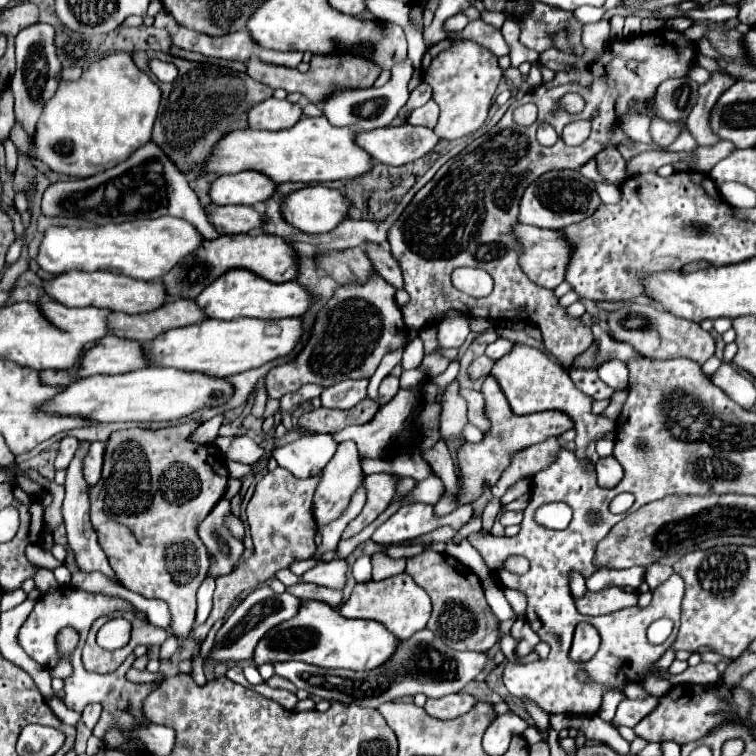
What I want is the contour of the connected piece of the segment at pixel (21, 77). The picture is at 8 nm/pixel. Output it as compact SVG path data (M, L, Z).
M35 23L25 27L15 39L15 55L17 69L11 79L11 87L15 93L15 117L25 127L25 131L33 133L35 123L43 111L43 105L53 97L57 85L61 81L61 61L55 49L55 29L49 23Z

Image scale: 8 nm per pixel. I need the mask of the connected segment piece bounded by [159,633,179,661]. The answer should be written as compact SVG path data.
M169 633L169 637L167 637L167 641L161 645L161 653L159 653L159 661L163 661L163 659L169 659L171 655L173 655L173 651L179 647L179 639L177 637L173 637L171 633Z

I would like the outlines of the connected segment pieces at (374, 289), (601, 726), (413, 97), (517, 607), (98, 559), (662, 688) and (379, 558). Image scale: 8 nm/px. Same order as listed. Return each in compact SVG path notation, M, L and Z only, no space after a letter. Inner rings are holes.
M377 273L371 275L363 285L361 283L351 283L351 285L341 285L335 289L333 297L319 309L311 337L307 341L307 345L301 349L301 353L279 367L273 367L267 377L265 377L265 391L271 399L281 399L287 391L297 391L301 385L305 383L319 383L323 387L335 385L339 381L345 379L369 379L377 365L381 363L381 359L395 351L399 345L403 345L405 337L407 337L407 327L403 323L401 311L395 303L395 287L389 285L383 277L379 277Z
M551 715L551 727L557 733L561 729L581 729L585 733L587 741L597 741L597 743L611 745L613 749L617 749L623 755L629 753L629 743L619 735L619 731L613 725L605 723L599 715L581 715L581 717Z
M421 81L421 83L419 83L419 87L415 87L415 89L413 89L413 93L409 95L407 105L405 105L405 107L401 109L401 113L399 113L399 119L401 119L401 121L405 121L405 119L407 119L407 115L409 115L413 109L417 109L417 107L425 105L429 99L431 99L431 87L429 87L425 81Z
M505 589L505 597L507 597L509 605L513 607L515 615L517 615L517 617L523 617L523 613L525 613L525 607L527 607L525 595L523 595L523 593L519 593L519 591L513 591L513 589Z
M81 443L75 459L71 461L71 465L67 467L67 481L65 481L65 499L63 499L63 521L65 521L65 529L67 529L67 537L69 537L69 549L73 551L75 555L75 561L77 561L77 567L79 571L101 571L105 573L107 577L113 577L113 571L107 563L107 557L103 553L103 549L99 547L97 543L97 535L95 535L95 529L91 527L91 521L89 521L89 499L87 499L87 483L81 473L81 461L85 457L89 449L89 443Z
M659 675L647 677L647 679L639 681L639 683L641 683L641 687L647 689L653 697L663 697L663 695L667 695L667 691L673 687L673 683L671 683L669 679L663 679L663 677L659 677Z
M381 551L373 553L371 559L373 559L373 579L375 581L393 577L393 575L405 571L405 559L391 559L391 557L383 555Z

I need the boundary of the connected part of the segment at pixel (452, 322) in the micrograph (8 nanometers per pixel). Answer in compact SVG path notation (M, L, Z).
M461 315L457 319L445 319L439 325L439 345L443 349L451 349L451 347L461 347L465 337L469 335L469 325L467 325L467 317Z

